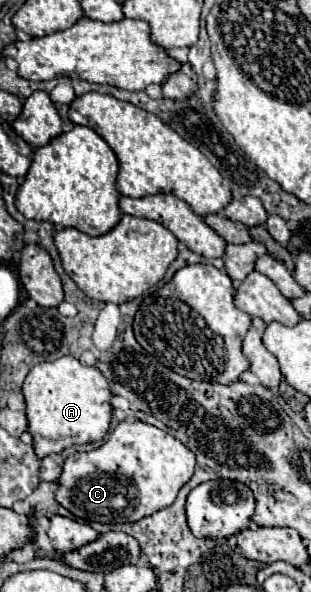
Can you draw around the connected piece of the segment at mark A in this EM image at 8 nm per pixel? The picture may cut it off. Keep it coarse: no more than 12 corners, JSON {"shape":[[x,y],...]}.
{"shape":[[66,355],[24,387],[38,459],[104,439],[112,391]]}

